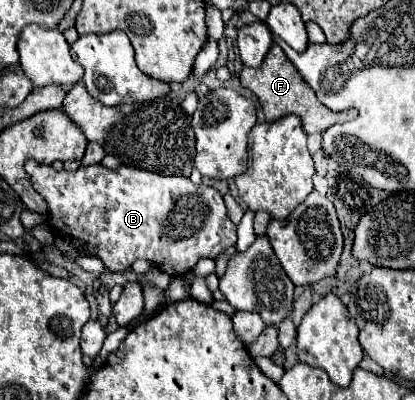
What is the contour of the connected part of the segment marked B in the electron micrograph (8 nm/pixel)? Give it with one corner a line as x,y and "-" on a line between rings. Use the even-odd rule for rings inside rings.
33,160
25,164
31,176
33,188
49,204
47,216
53,230
61,236
77,238
87,244
89,250
95,248
97,256
111,272
125,272
139,258
153,262
157,268
177,278
193,270
203,258
215,260
229,246
237,242
237,226
231,222
227,206
219,190
209,186
197,186
183,176
163,176
149,170
135,170
131,166
119,166
117,170
107,170
101,164
79,168
75,172
55,170
53,166
41,166

